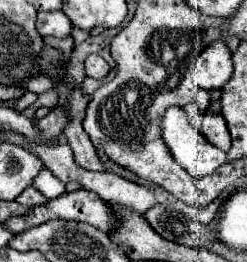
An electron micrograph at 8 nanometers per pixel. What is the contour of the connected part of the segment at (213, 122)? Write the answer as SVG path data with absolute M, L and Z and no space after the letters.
M220 100L210 102L204 122L202 122L202 130L212 144L216 144L220 150L226 152L226 150L230 150L230 132L226 128L226 120L218 108L220 108Z

